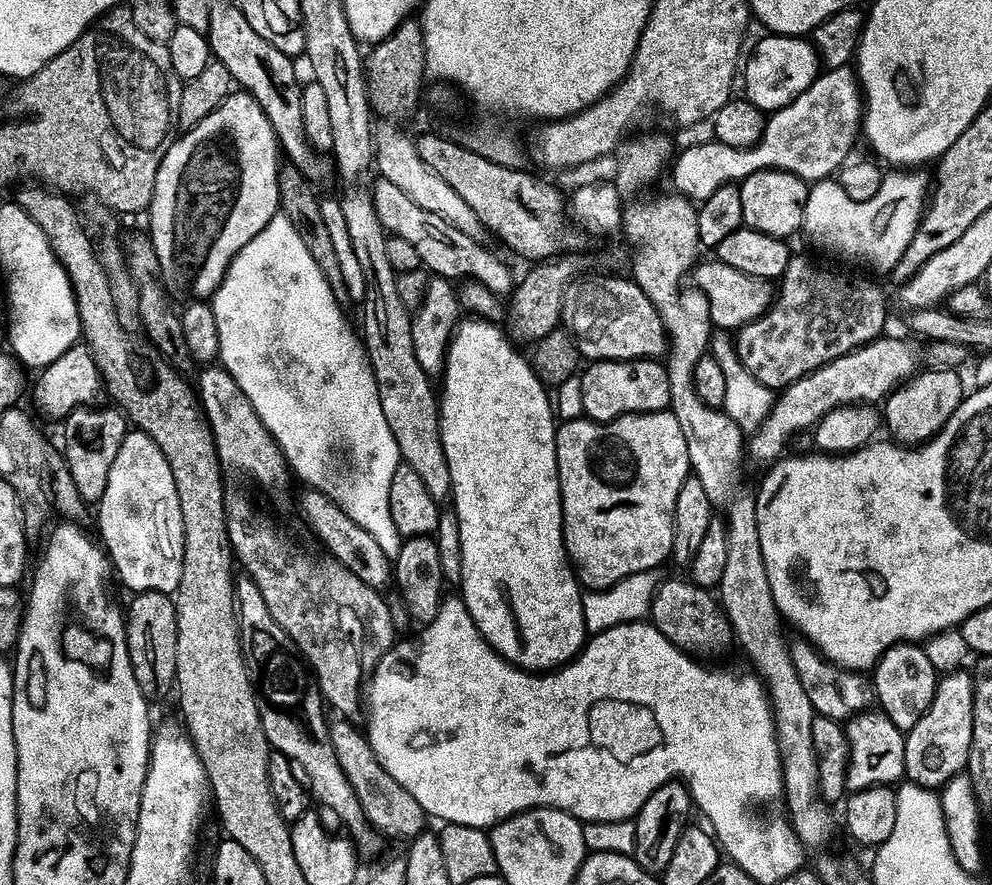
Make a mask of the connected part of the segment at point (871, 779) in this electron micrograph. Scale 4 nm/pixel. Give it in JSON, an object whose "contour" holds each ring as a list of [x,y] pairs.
{"contour":[[[869,710],[847,721],[846,731],[850,742],[848,763],[848,792],[861,792],[871,788],[890,788],[899,785],[906,777],[905,733],[890,722],[879,710]]]}

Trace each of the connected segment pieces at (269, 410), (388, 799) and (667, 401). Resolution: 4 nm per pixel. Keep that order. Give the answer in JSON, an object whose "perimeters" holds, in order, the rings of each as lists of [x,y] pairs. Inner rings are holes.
{"perimeters":[[[[283,214],[275,216],[270,222],[270,226],[266,226],[266,230],[262,230],[262,234],[258,238],[254,238],[254,241],[250,242],[250,245],[246,246],[241,254],[238,254],[238,258],[231,264],[222,286],[216,291],[210,305],[217,316],[218,334],[220,335],[219,359],[222,361],[222,366],[235,378],[238,386],[242,386],[246,398],[250,398],[258,418],[262,418],[266,430],[270,430],[270,434],[284,452],[284,457],[288,460],[289,469],[294,473],[295,479],[297,476],[298,479],[305,480],[304,484],[309,489],[327,493],[349,518],[366,530],[366,533],[370,534],[379,546],[382,546],[384,554],[391,562],[394,562],[402,548],[400,531],[398,526],[394,526],[394,518],[390,514],[390,485],[394,482],[394,473],[398,471],[398,466],[402,463],[398,442],[394,438],[394,430],[390,430],[390,422],[386,422],[386,414],[382,414],[382,402],[380,401],[380,391],[376,385],[376,376],[372,373],[372,363],[368,360],[368,354],[361,337],[358,335],[357,329],[355,332],[348,325],[348,320],[344,317],[343,310],[340,309],[343,308],[341,301],[337,300],[334,290],[330,290],[330,282],[326,278],[326,274],[322,274],[322,270],[318,270],[318,262],[314,262],[314,257],[310,255],[310,250],[306,250],[302,238],[298,238],[298,230],[294,230],[290,218],[286,218]],[[339,448],[345,448],[348,451],[348,460],[352,463],[352,469],[349,470],[348,477],[341,484],[336,484],[335,452]]],[[[333,721],[329,727],[331,744],[367,820],[385,837],[406,838],[405,840],[419,837],[427,829],[428,815],[422,810],[418,800],[390,777],[389,772],[378,762],[367,737],[361,731],[359,733],[351,721],[337,721]]],[[[598,360],[589,363],[587,367],[583,369],[580,376],[584,416],[587,419],[599,424],[609,424],[623,416],[666,412],[671,409],[670,378],[667,367],[660,360],[631,360],[630,362]]]]}

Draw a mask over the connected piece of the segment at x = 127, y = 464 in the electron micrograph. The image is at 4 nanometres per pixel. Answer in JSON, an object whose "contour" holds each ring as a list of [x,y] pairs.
{"contour":[[[129,431],[122,442],[122,450],[118,450],[114,470],[110,470],[110,482],[106,485],[106,494],[99,502],[98,511],[101,536],[99,539],[102,541],[102,547],[108,554],[115,575],[120,575],[121,582],[132,594],[179,593],[184,569],[184,519],[178,498],[178,486],[174,482],[174,470],[166,454],[162,454],[162,450],[145,432]]]}

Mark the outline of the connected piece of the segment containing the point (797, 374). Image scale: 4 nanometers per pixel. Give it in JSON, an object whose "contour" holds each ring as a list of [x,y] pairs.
{"contour":[[[796,254],[779,281],[778,288],[780,293],[769,311],[740,329],[734,340],[742,366],[764,387],[786,389],[802,378],[830,366],[830,362],[838,362],[838,358],[846,358],[885,335],[884,319],[888,316],[888,308],[884,305],[884,292],[876,284],[852,284],[850,277],[827,272],[814,261]]]}

